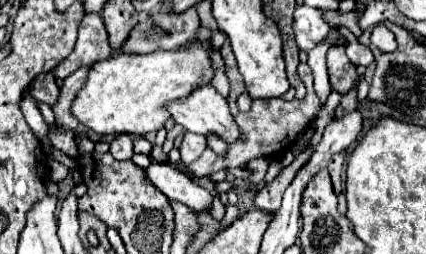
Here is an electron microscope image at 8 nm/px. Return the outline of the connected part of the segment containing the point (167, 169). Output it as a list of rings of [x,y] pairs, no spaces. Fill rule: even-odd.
[[[152,163],[146,169],[146,179],[160,189],[170,201],[180,201],[196,211],[208,211],[212,203],[212,193],[202,189],[200,185],[192,183],[182,171],[170,167],[170,165],[160,165]]]

